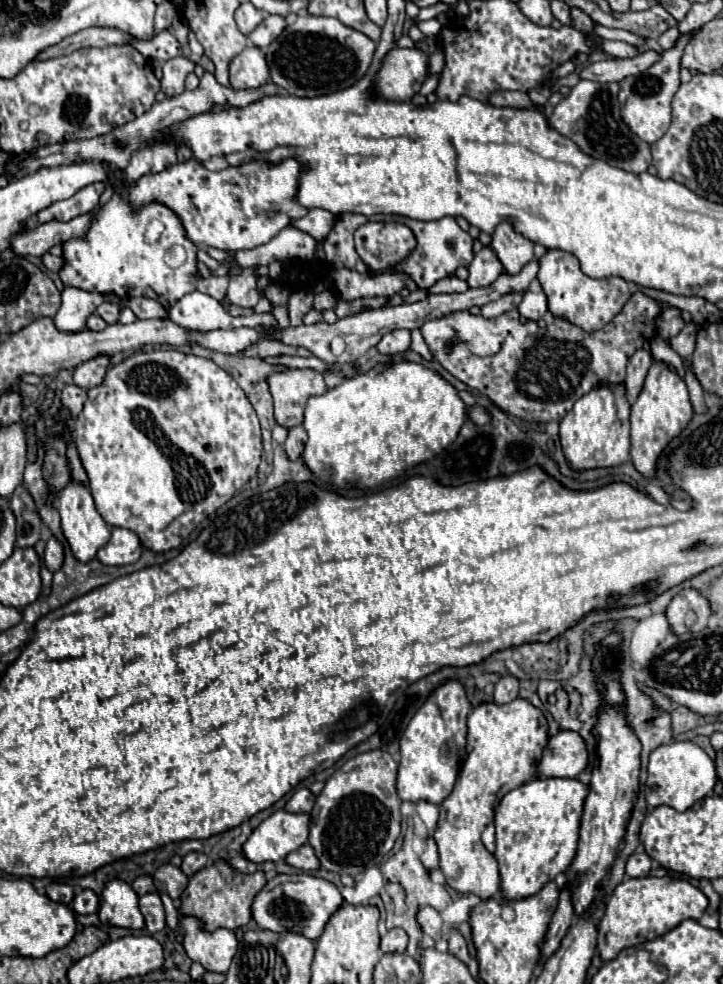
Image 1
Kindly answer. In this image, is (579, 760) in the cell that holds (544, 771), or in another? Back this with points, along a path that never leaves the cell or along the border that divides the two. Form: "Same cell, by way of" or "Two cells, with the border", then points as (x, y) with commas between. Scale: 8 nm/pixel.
Same cell, by way of (578, 762)

